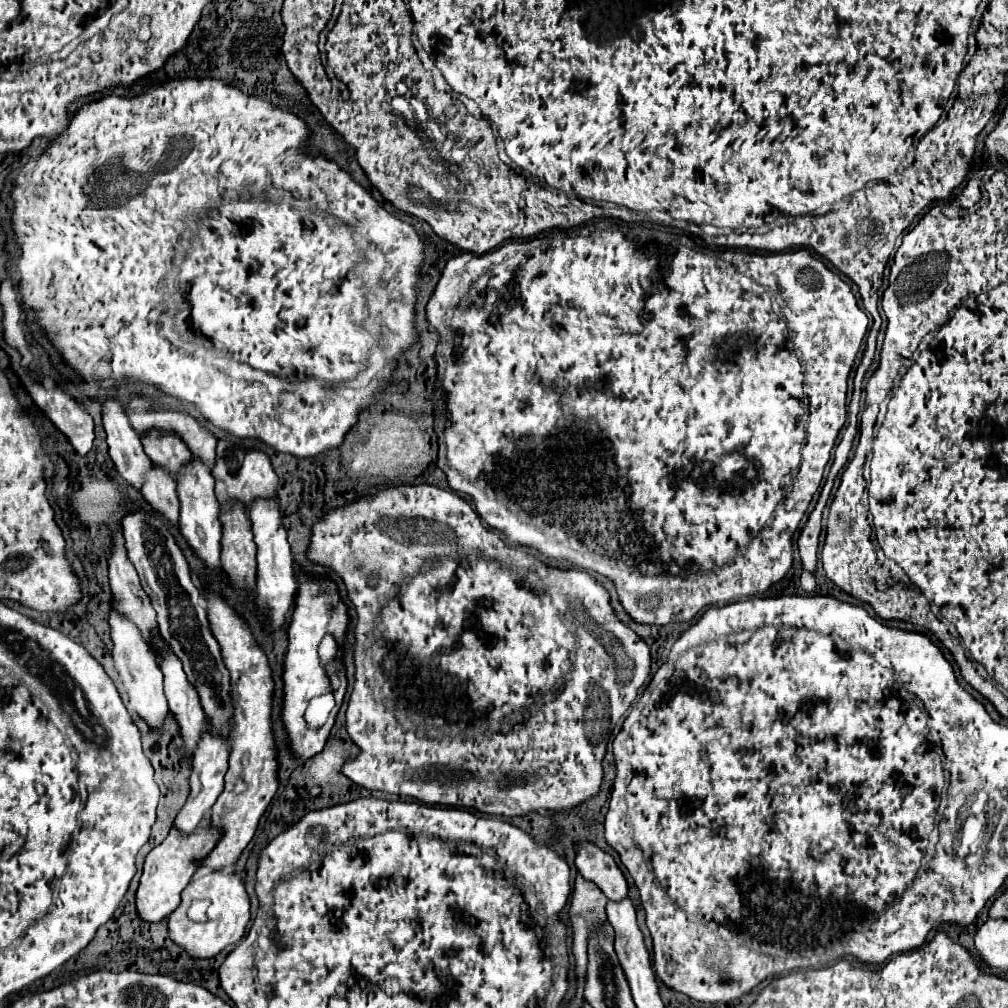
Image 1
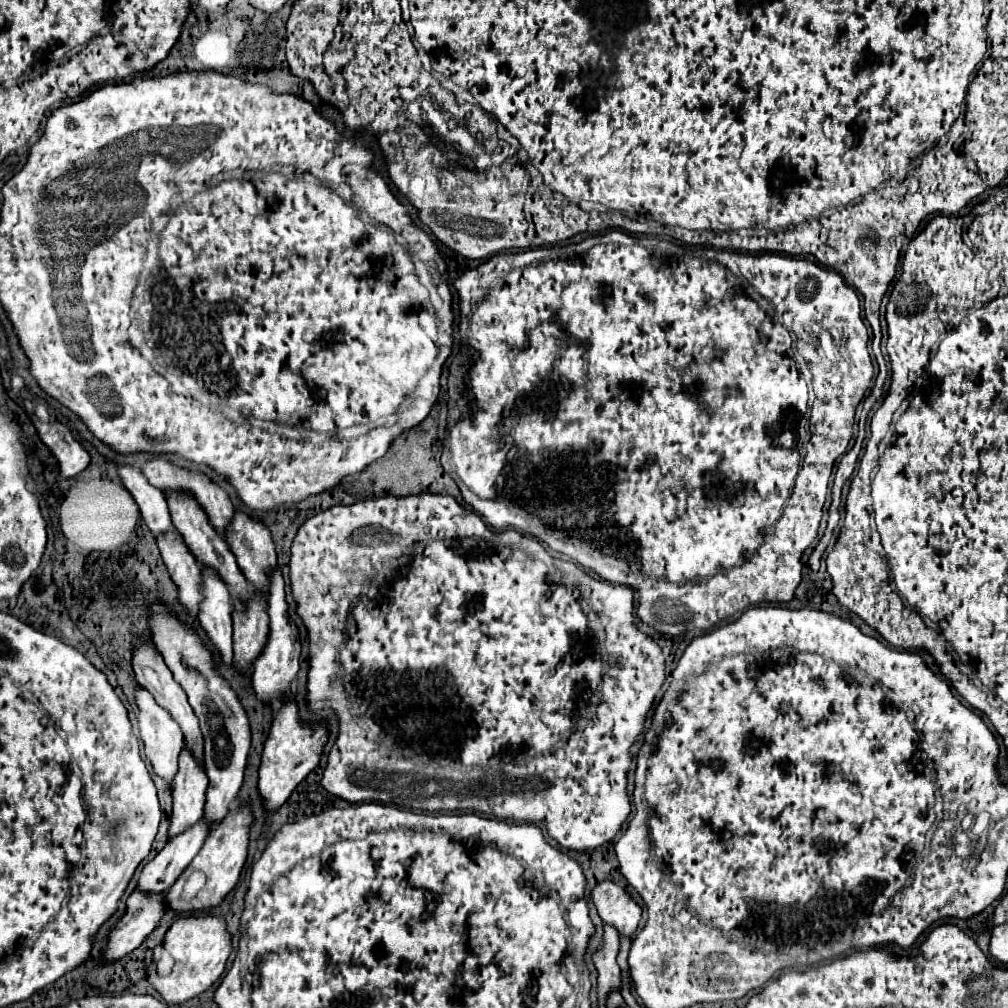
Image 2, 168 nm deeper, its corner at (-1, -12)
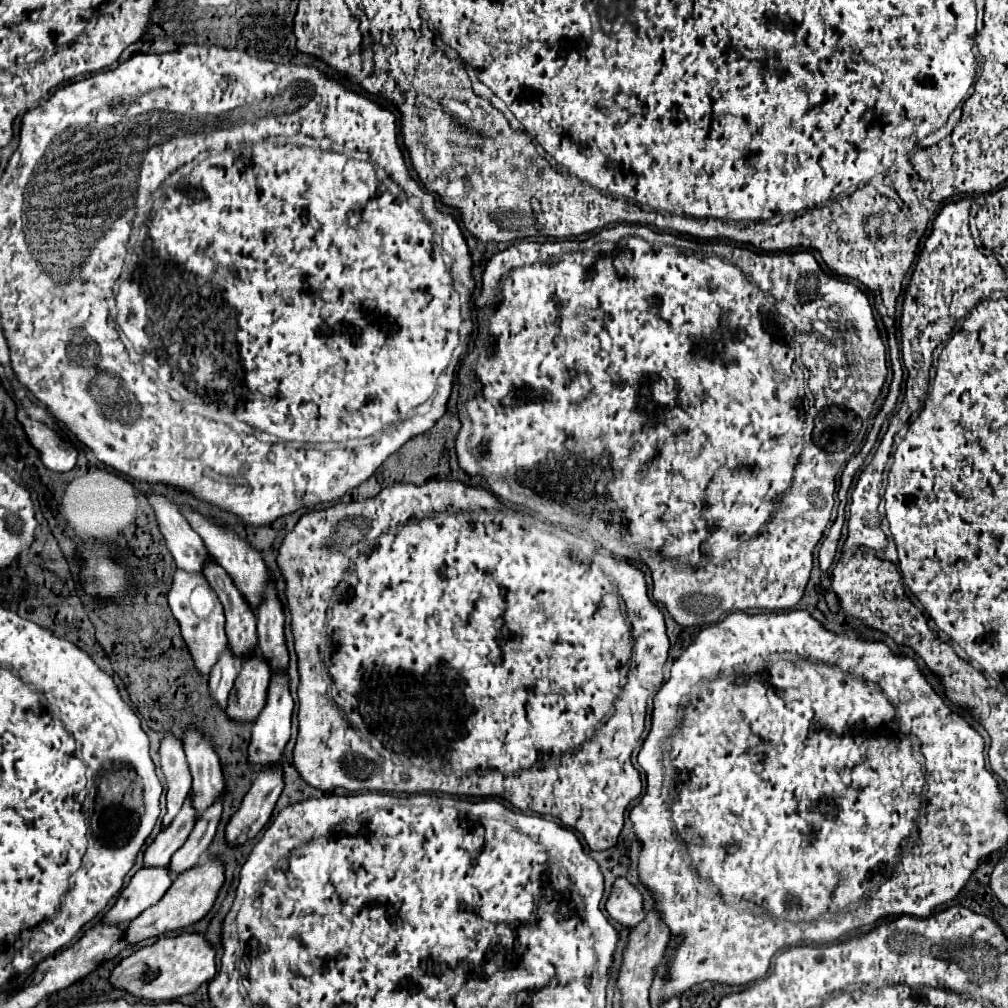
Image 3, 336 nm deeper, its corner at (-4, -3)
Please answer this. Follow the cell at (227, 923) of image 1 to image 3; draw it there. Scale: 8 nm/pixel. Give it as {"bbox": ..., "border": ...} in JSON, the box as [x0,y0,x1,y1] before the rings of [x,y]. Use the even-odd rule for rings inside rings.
{"bbox":[110,933,216,1001],"border":[[[200,933],[162,937],[126,959],[128,961],[124,963],[124,967],[118,963],[118,967],[112,971],[110,981],[120,989],[130,991],[138,999],[148,1001],[172,1001],[176,997],[194,993],[202,983],[206,983],[206,979],[210,981],[216,975],[216,947],[208,941],[206,935]],[[120,971],[124,971],[124,975],[120,975]]]}

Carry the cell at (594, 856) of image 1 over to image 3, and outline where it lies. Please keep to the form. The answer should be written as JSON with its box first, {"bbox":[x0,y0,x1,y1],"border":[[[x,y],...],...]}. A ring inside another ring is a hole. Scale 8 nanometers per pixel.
{"bbox":[606,877,644,929],"border":[[[620,877],[612,885],[610,897],[606,901],[606,911],[616,923],[632,929],[644,919],[642,893],[634,885],[630,885],[624,877]]]}

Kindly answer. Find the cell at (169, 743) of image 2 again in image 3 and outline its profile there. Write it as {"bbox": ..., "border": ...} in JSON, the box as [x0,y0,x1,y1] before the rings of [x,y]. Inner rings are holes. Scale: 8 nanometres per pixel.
{"bbox":[160,735,192,827],"border":[[[160,735],[160,769],[166,777],[168,783],[168,795],[166,795],[166,817],[162,819],[162,827],[166,827],[176,813],[180,811],[190,785],[192,785],[192,775],[186,763],[184,747],[176,735]]]}

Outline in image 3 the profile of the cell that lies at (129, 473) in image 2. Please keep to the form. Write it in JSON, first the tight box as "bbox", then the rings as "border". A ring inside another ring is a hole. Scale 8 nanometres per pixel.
{"bbox":[146,491,208,571],"border":[[[150,491],[146,497],[150,507],[154,509],[160,533],[176,565],[184,571],[202,571],[202,565],[208,557],[208,549],[200,539],[200,535],[192,531],[192,527],[182,517],[178,507],[164,495]]]}

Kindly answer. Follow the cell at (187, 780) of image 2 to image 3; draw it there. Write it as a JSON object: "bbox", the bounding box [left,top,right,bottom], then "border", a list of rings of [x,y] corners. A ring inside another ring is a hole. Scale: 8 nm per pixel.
{"bbox":[144,797,196,865],"border":[[[192,797],[184,801],[184,807],[176,815],[176,819],[164,827],[154,843],[144,853],[144,865],[166,865],[170,863],[170,857],[186,843],[192,827],[196,823],[196,813],[192,811]]]}

